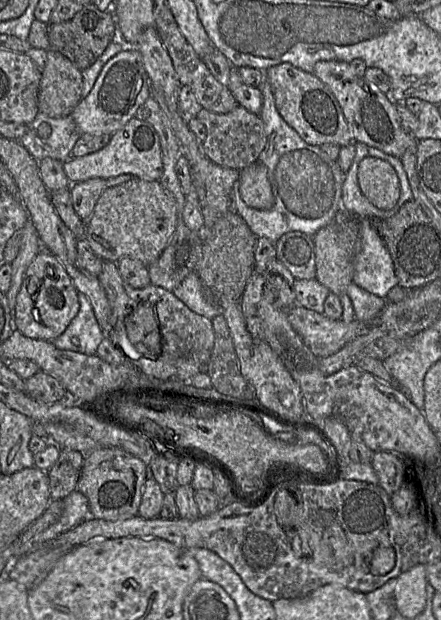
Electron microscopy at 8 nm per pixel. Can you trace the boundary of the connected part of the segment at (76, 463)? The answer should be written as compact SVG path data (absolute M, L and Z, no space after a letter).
M61 449L58 460L48 470L51 499L63 499L77 489L85 456L74 449Z

